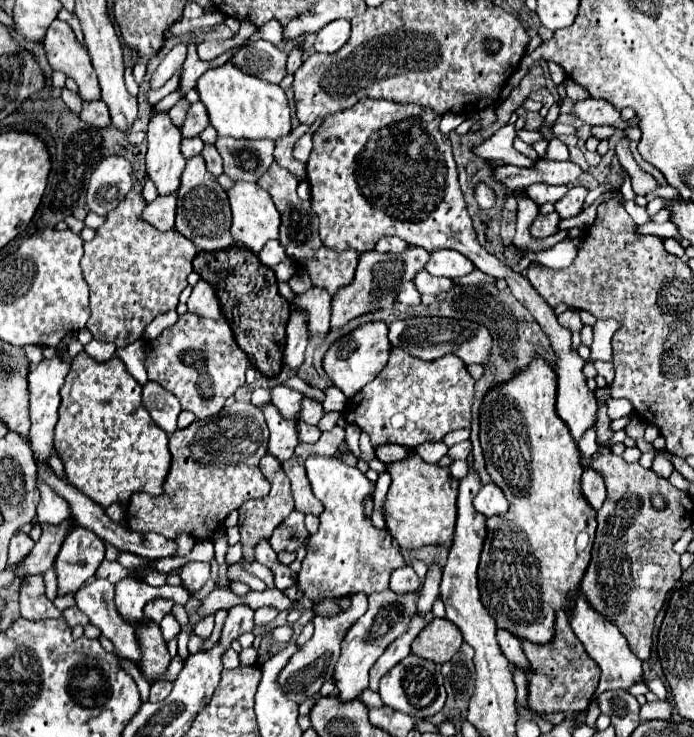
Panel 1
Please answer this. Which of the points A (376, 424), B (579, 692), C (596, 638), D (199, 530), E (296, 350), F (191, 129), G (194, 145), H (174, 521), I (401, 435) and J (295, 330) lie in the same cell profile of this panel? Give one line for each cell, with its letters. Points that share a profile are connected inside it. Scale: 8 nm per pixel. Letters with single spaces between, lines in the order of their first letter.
A I
B
C
D H
E J
F
G

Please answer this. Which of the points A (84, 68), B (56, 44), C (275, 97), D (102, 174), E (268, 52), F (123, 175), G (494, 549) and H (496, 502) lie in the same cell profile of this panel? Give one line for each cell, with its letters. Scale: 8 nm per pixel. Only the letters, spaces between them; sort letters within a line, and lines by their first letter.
A B
C
D F
E
G
H

